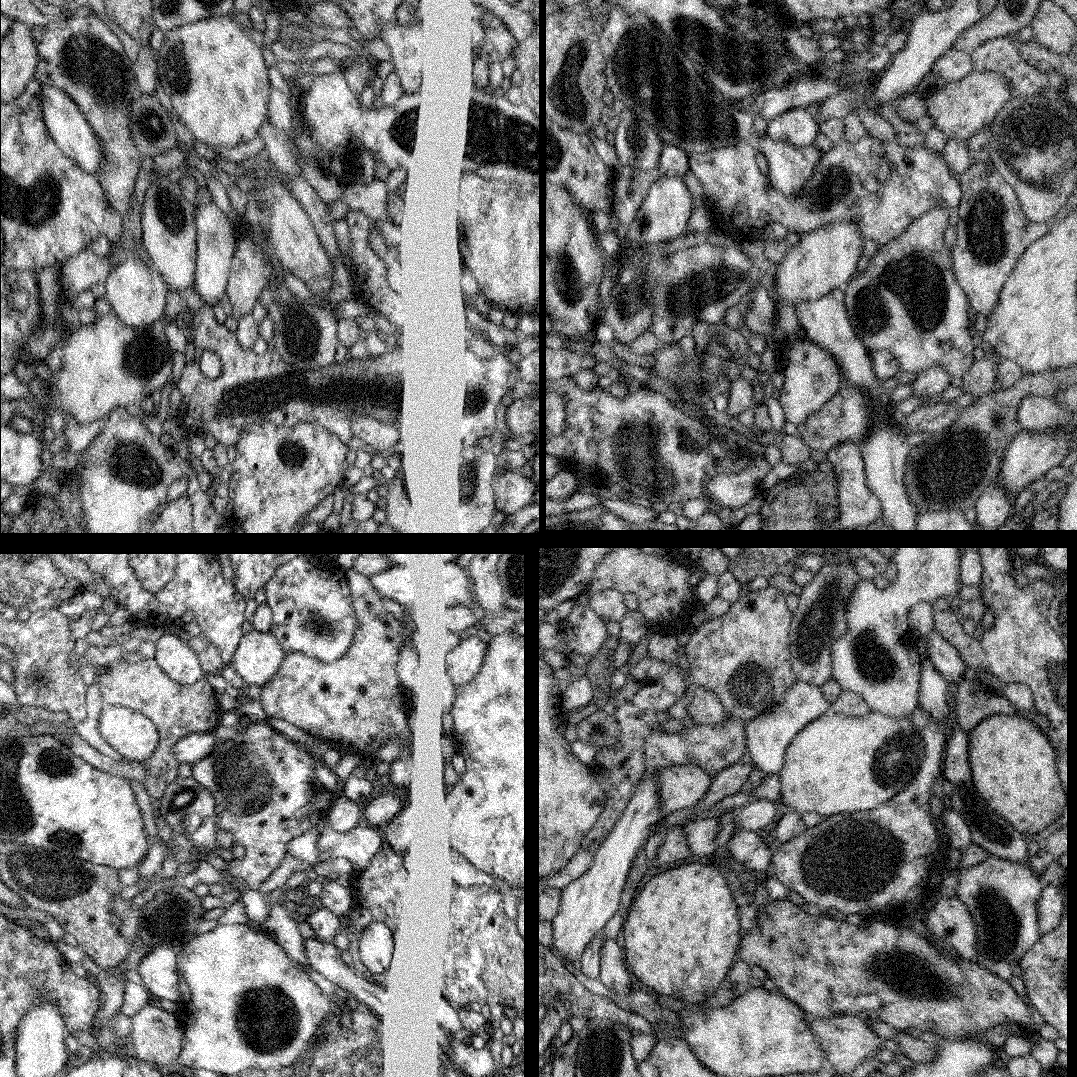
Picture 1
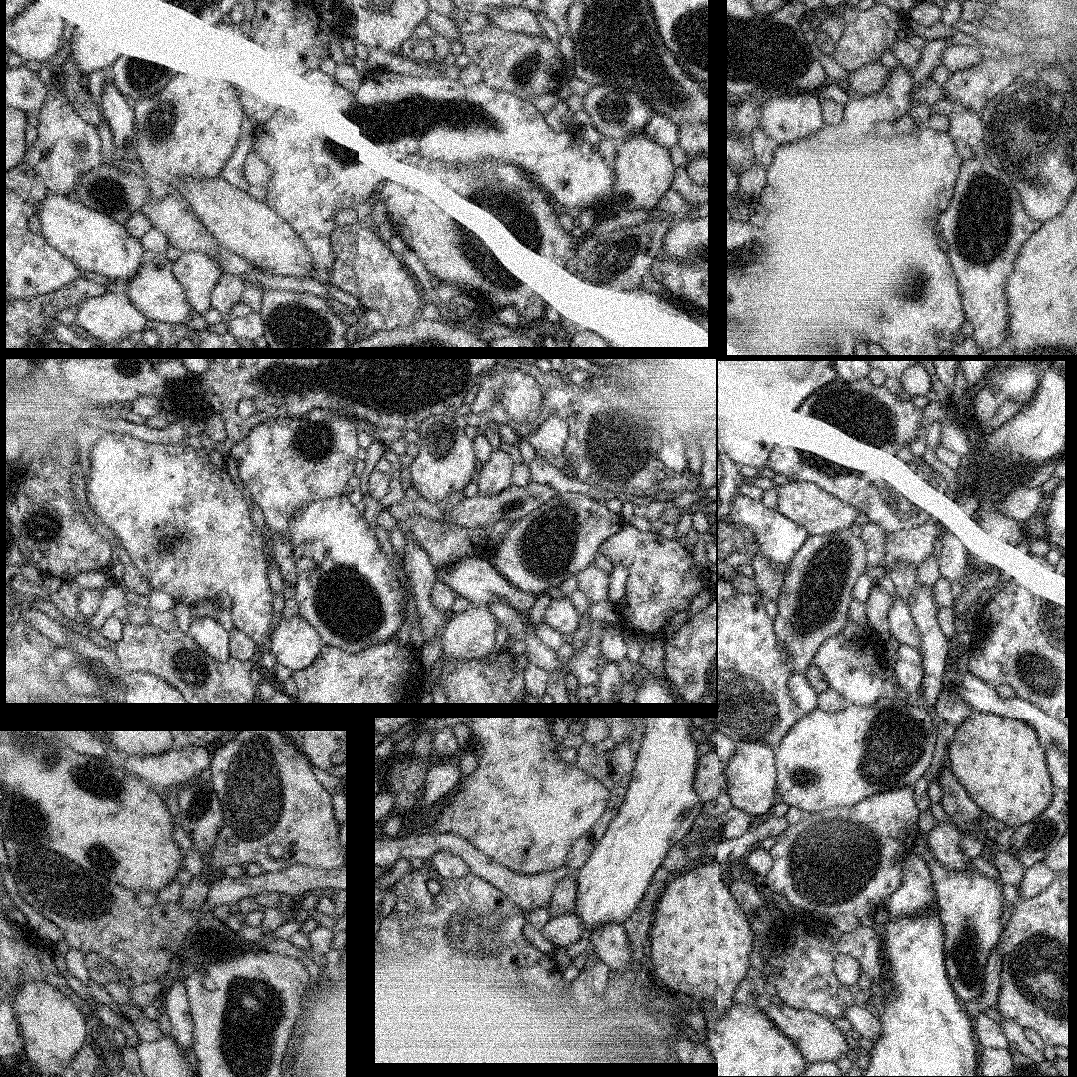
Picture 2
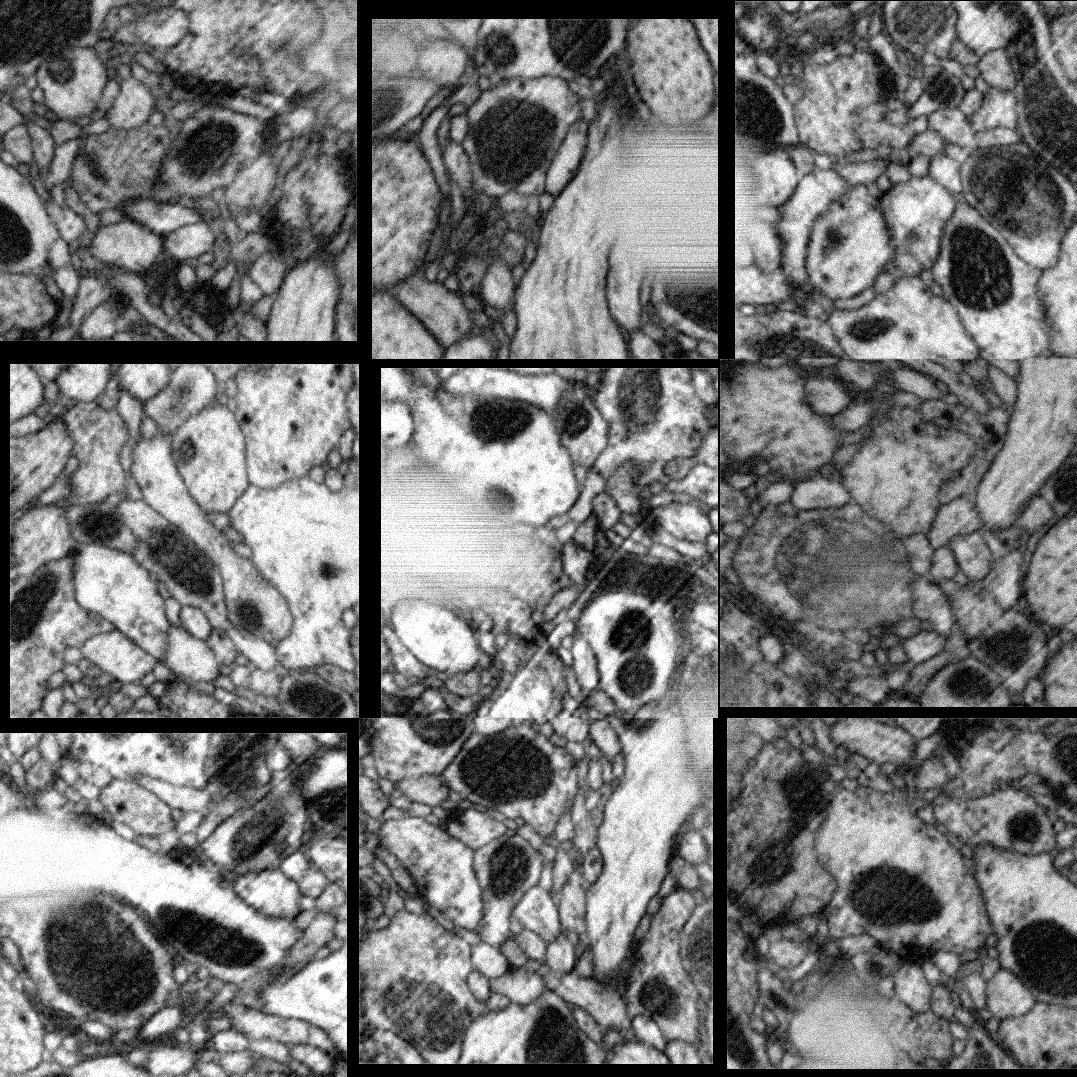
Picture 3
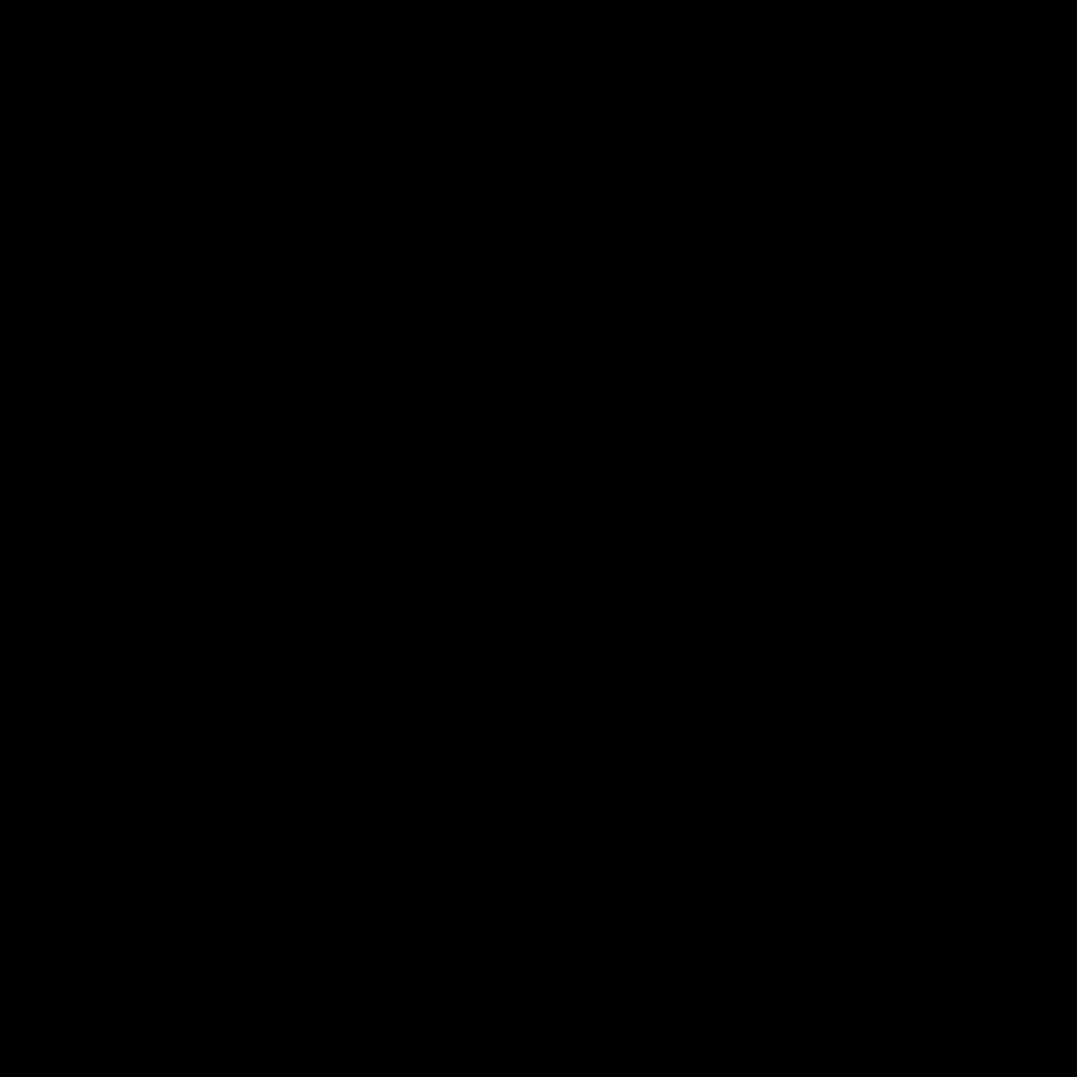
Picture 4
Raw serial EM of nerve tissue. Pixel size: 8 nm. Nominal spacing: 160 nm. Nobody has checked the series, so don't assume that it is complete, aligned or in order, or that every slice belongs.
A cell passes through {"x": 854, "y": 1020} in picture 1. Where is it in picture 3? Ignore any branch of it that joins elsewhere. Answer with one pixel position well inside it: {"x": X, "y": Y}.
{"x": 444, "y": 315}

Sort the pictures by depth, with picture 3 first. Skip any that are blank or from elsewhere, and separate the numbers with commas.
3, 2, 1

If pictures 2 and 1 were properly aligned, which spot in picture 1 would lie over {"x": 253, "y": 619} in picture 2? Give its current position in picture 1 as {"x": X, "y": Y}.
{"x": 223, "y": 640}

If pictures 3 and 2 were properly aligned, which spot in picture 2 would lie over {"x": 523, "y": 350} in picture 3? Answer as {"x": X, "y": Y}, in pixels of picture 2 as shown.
{"x": 876, "y": 1051}

